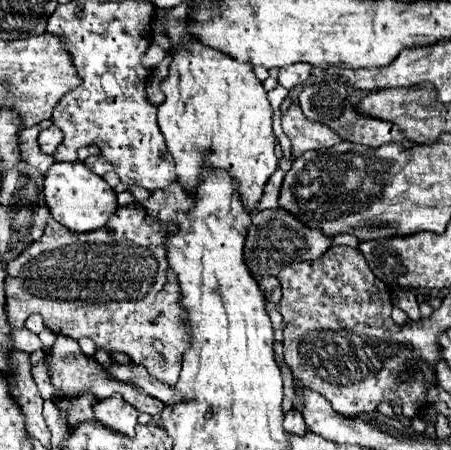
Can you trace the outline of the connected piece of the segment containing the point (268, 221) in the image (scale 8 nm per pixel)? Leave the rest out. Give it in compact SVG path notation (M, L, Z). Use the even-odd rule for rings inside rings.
M282 208L258 212L252 218L252 228L248 230L246 238L248 268L252 268L252 274L256 274L258 278L264 274L278 274L280 266L320 258L330 248L330 240L332 238L328 236L320 236L316 228L304 228L304 224L298 224L298 220L294 220L294 216L288 216L288 212L284 212Z

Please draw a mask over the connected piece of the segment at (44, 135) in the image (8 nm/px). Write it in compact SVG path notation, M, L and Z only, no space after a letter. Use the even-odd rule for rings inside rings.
M50 126L48 130L42 130L40 136L38 136L40 150L42 150L44 154L54 154L60 138L62 138L62 132L60 132L56 126Z

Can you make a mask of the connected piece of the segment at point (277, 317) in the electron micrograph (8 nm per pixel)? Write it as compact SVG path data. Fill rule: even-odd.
M270 311L269 316L274 328L274 340L282 342L282 330L284 330L286 323L278 311Z

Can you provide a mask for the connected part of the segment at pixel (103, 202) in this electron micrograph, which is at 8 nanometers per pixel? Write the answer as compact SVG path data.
M82 162L54 164L44 178L44 198L54 220L72 232L92 232L104 228L108 218L116 212L118 202L114 190L94 172L88 172Z

